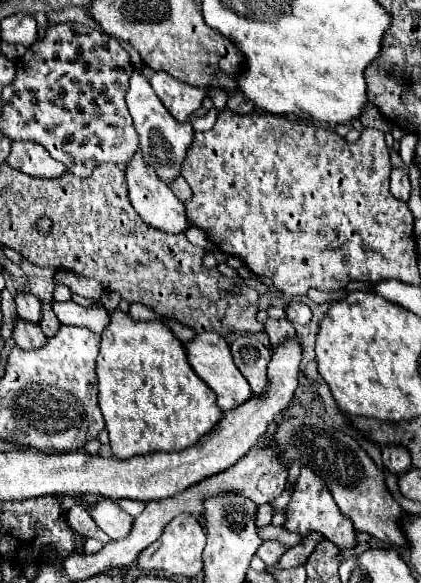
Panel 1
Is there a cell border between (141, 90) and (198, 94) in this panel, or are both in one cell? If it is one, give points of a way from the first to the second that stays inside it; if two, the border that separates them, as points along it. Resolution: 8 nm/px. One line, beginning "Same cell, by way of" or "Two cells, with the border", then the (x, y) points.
Two cells, with the border (149, 74), (149, 82), (155, 94), (163, 103), (163, 106), (169, 111), (169, 114), (179, 122), (185, 123), (189, 121)

